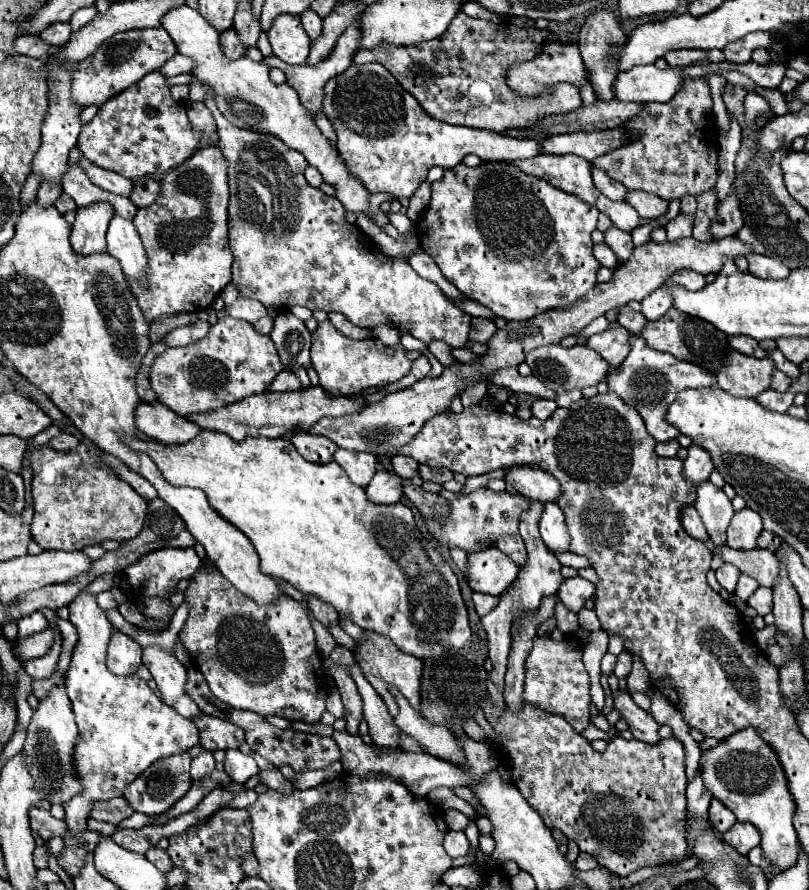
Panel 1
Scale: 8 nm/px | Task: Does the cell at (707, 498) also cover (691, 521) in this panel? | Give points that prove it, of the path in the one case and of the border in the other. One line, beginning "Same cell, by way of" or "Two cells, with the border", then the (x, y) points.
Two cells, with the border (694, 505), (708, 531), (709, 538)

